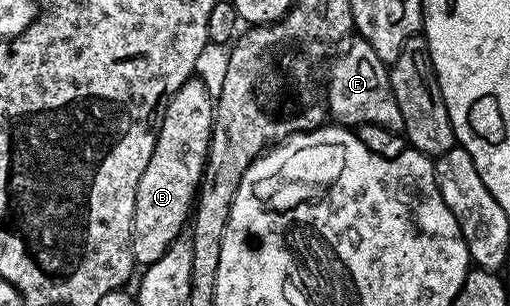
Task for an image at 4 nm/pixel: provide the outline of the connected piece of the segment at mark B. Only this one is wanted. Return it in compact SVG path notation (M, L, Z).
M193 76L169 100L159 125L159 135L153 148L153 156L149 156L149 164L145 164L145 172L141 172L141 180L137 184L137 200L133 208L133 228L131 229L131 251L136 263L146 268L161 260L173 244L173 240L184 233L195 205L195 195L199 182L203 178L203 169L207 163L207 151L211 148L211 123L215 121L213 94L207 91L205 83L199 76Z

